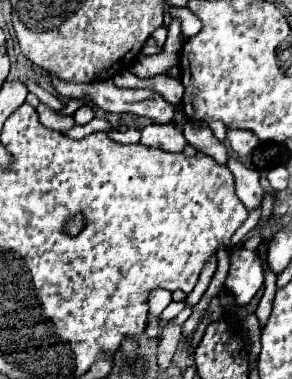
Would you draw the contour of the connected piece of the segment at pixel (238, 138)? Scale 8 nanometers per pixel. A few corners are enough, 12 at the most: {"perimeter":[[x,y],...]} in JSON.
{"perimeter":[[227,130],[239,156],[247,156],[259,138],[247,130]]}

